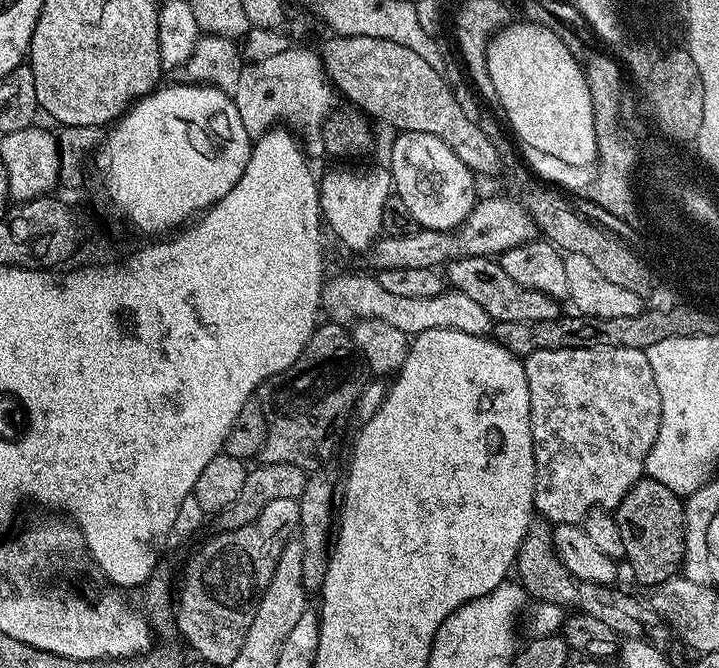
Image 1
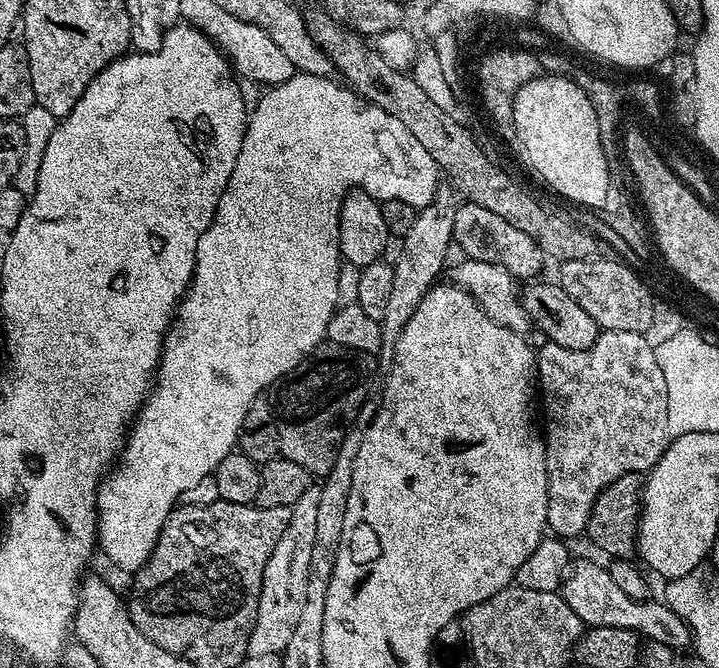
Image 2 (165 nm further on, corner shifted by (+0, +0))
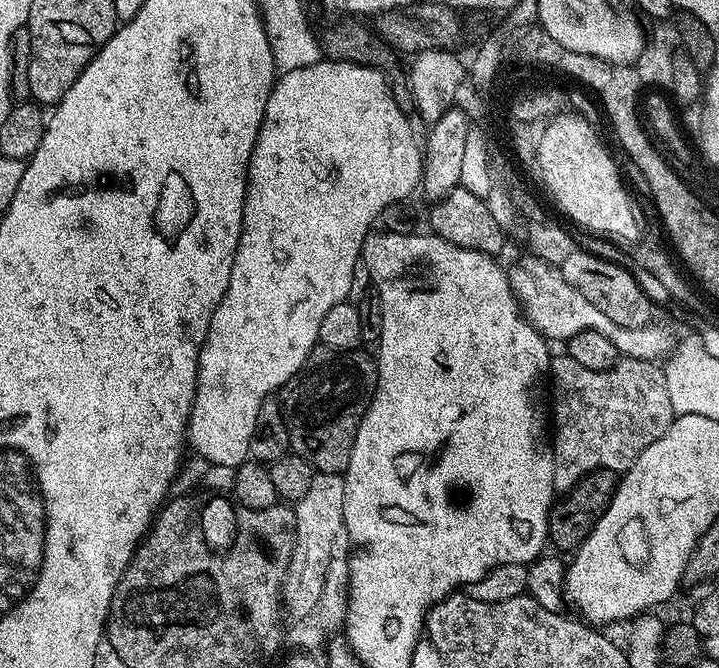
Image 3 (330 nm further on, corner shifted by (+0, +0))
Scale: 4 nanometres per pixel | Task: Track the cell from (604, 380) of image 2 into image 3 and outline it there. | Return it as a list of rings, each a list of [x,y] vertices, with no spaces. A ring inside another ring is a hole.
[[[566,354],[560,356],[553,355],[550,360],[550,380],[552,376],[552,400],[550,396],[550,424],[554,431],[550,436],[552,445],[552,461],[554,462],[554,489],[557,493],[567,494],[580,479],[586,474],[590,474],[596,468],[609,468],[618,474],[627,472],[628,467],[638,458],[638,454],[642,454],[642,450],[646,450],[646,446],[650,446],[650,442],[658,442],[658,438],[662,438],[662,434],[666,434],[666,430],[674,419],[674,413],[670,406],[670,394],[666,394],[666,378],[664,377],[663,367],[659,363],[650,360],[629,360],[627,358],[617,359],[616,365],[606,370],[586,370],[586,366],[574,362],[574,358],[570,358]]]

